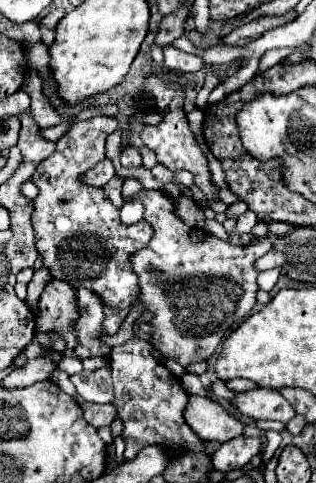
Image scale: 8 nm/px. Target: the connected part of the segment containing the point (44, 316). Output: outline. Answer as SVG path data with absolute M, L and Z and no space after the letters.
M51 279L39 299L39 313L37 313L37 331L57 331L63 335L67 349L73 351L77 347L73 323L77 321L79 311L75 303L73 287L69 287L61 279Z

